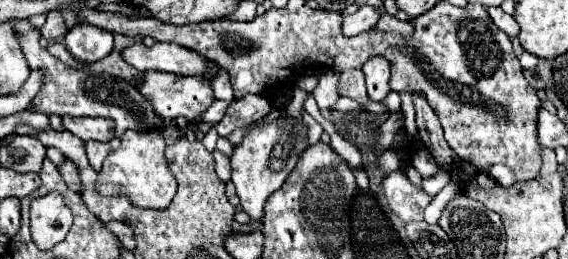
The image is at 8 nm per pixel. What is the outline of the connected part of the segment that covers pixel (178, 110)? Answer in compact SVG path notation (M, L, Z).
M147 71L145 73L145 81L139 87L141 95L151 101L151 105L155 107L157 115L161 115L163 119L177 119L177 117L185 117L191 123L199 123L201 115L211 107L211 103L215 101L213 89L211 85L203 79L203 77L183 77L183 75L175 75L175 73L159 73L159 71Z

